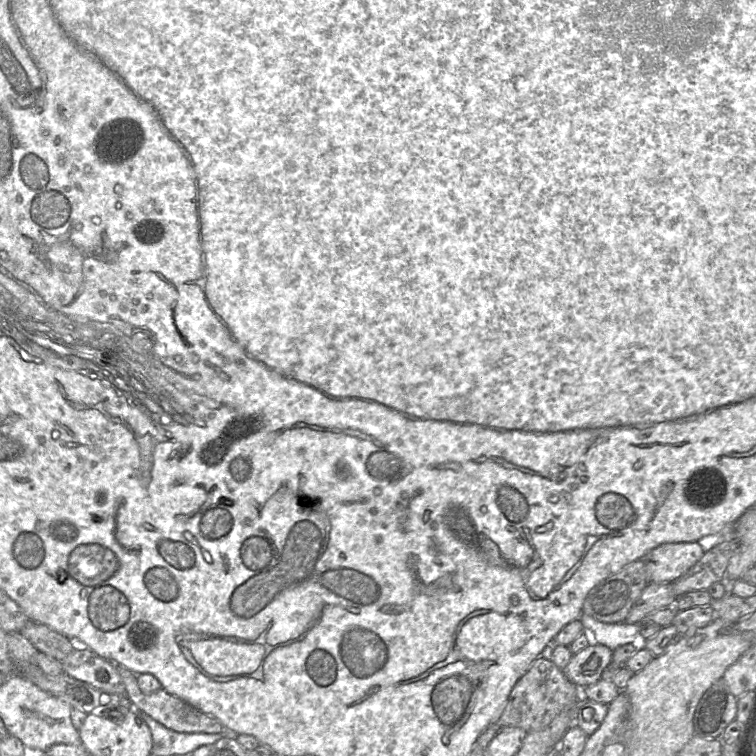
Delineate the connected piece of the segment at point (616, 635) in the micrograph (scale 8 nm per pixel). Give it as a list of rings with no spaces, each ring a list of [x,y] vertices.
[[[582,613],[580,621],[585,629],[591,630],[597,642],[614,651],[628,643],[640,643],[640,623],[604,623]]]

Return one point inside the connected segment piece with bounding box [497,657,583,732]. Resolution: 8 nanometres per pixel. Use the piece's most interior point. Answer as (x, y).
(543, 691)

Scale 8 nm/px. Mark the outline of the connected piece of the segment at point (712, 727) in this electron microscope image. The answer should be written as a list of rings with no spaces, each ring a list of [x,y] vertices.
[[[721,678],[701,697],[694,714],[694,734],[720,740],[725,728],[736,719],[737,699]]]

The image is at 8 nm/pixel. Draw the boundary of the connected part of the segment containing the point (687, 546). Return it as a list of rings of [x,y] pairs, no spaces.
[[[704,540],[664,543],[643,558],[649,583],[672,583],[686,573],[706,551]]]

